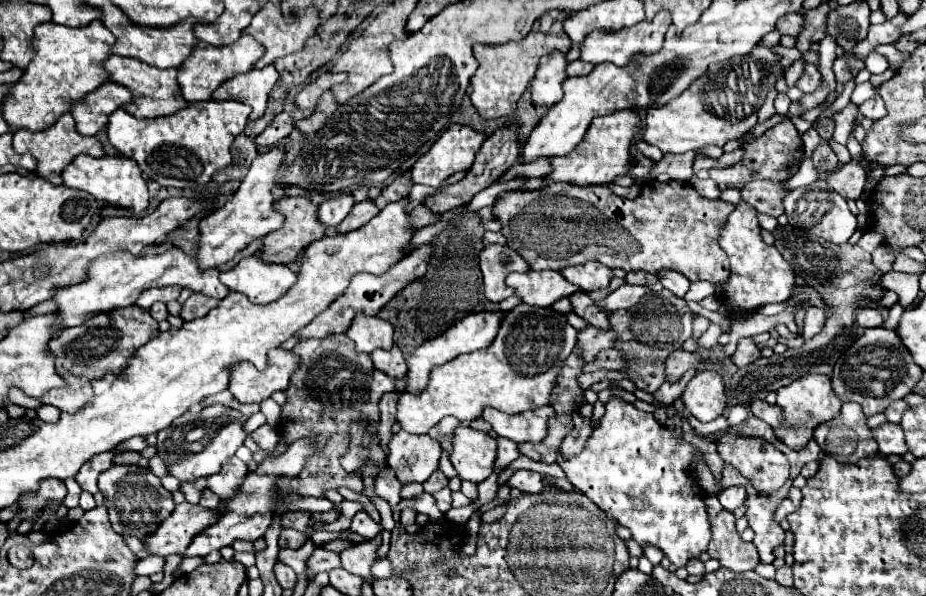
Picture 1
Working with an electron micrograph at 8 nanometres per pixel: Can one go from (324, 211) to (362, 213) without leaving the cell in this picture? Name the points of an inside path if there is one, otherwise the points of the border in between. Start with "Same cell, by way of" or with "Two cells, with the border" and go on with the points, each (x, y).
Two cells, with the border (334, 231), (349, 215), (354, 204)

